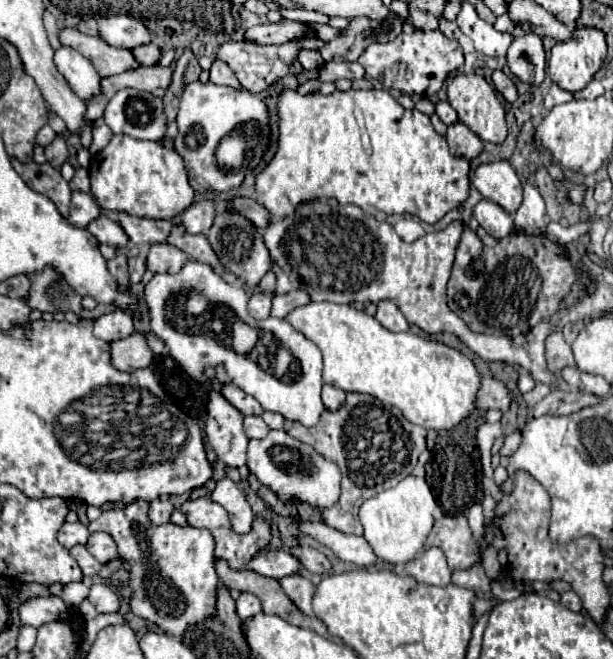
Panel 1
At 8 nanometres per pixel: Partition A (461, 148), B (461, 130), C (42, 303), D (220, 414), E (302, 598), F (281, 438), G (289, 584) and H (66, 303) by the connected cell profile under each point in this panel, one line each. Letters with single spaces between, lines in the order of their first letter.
A B
C H
D
E G
F

